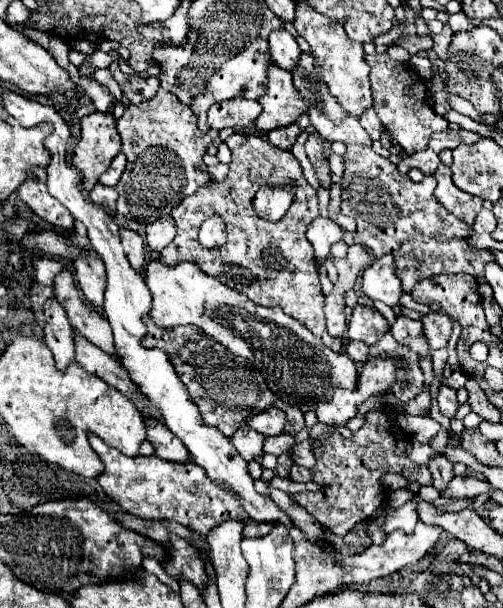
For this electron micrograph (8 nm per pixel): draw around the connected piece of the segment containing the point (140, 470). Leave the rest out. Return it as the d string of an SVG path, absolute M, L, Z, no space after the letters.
M89 434L89 442L105 464L105 472L97 478L103 492L133 516L139 516L143 520L175 520L201 536L205 536L209 530L213 530L213 526L219 526L225 520L239 520L243 524L243 538L265 536L273 528L273 524L269 522L261 524L249 518L241 504L237 504L235 496L229 496L229 492L217 488L217 484L213 484L193 462L173 464L157 456L129 458L119 450L107 446L95 434Z

